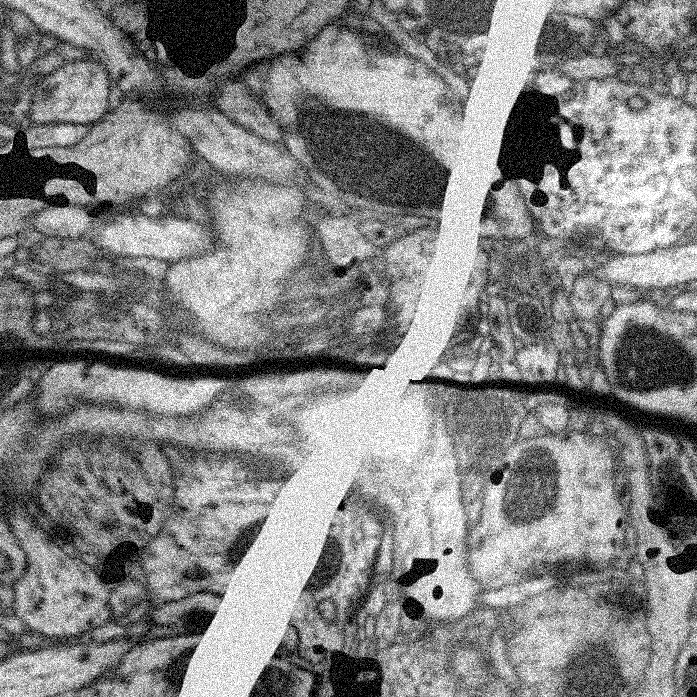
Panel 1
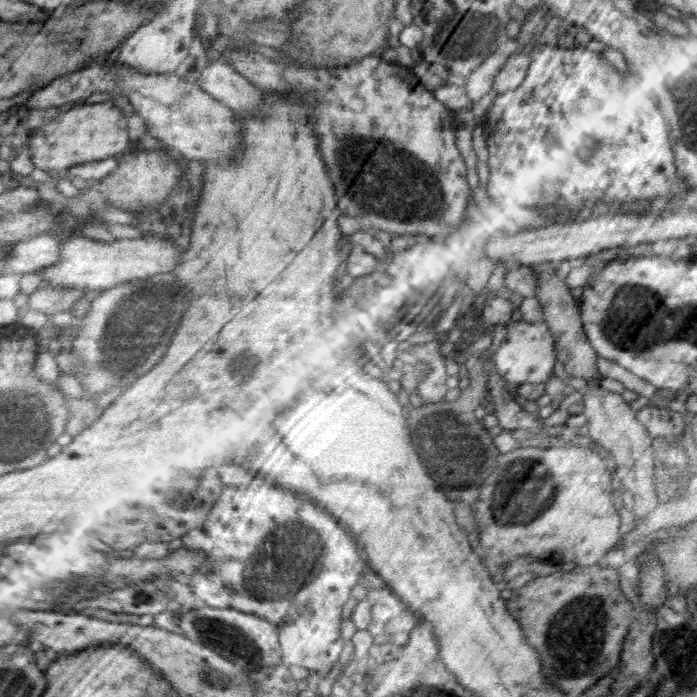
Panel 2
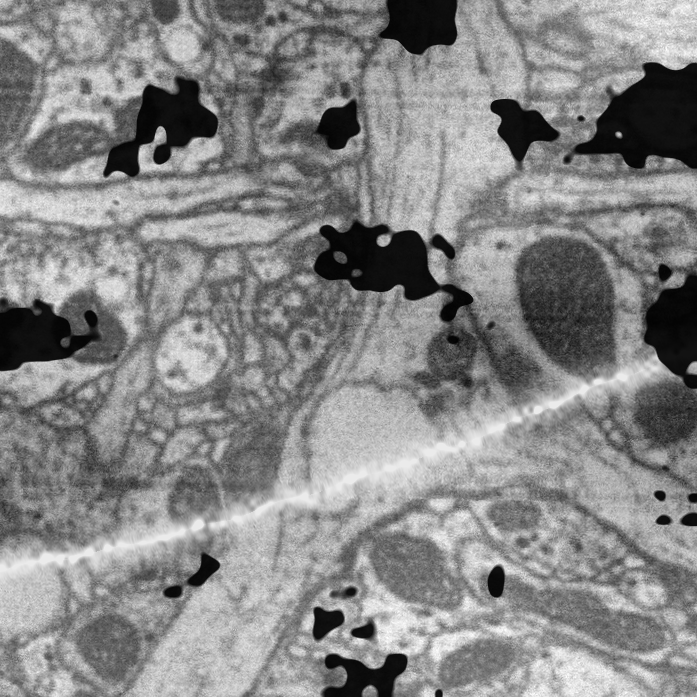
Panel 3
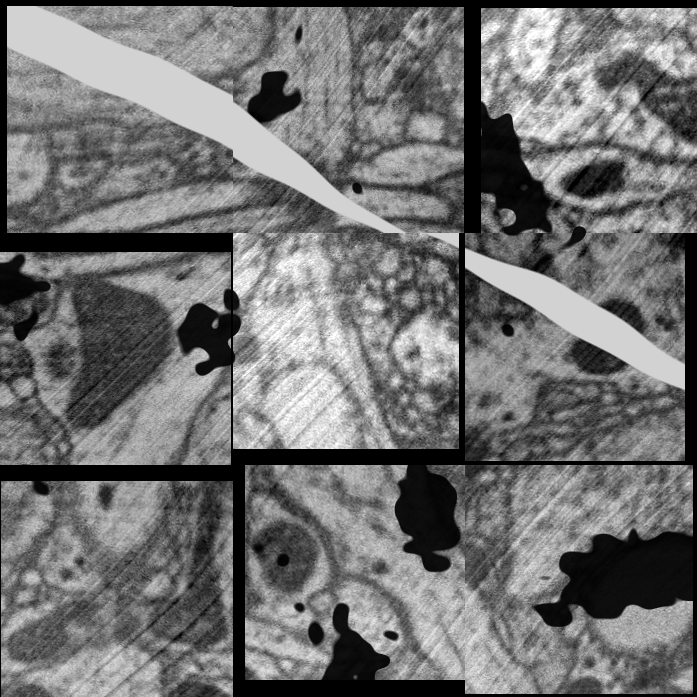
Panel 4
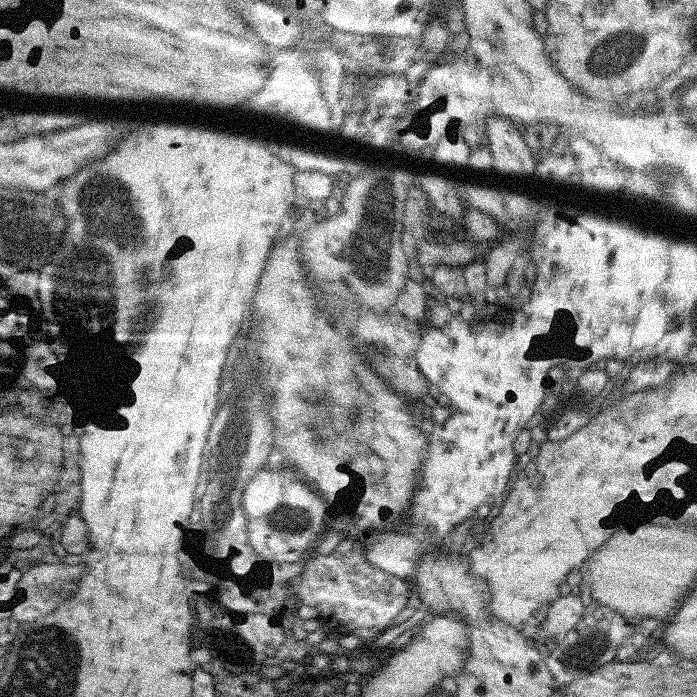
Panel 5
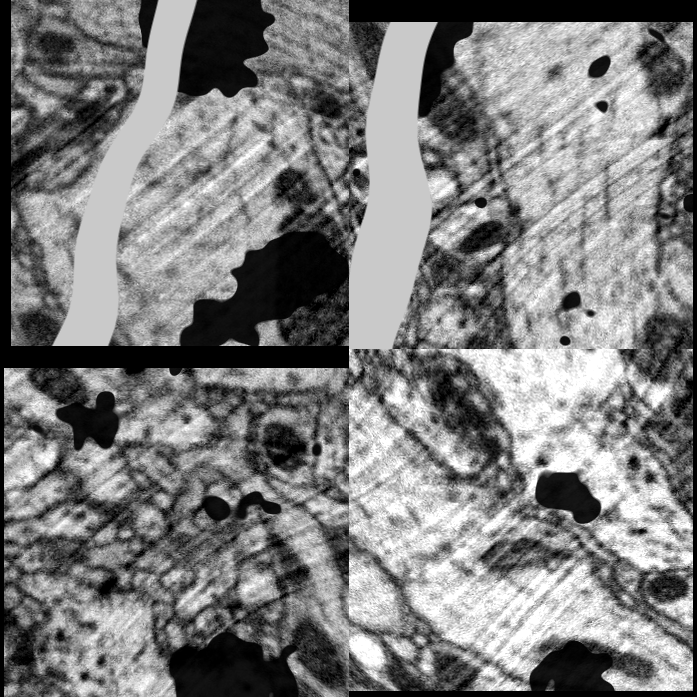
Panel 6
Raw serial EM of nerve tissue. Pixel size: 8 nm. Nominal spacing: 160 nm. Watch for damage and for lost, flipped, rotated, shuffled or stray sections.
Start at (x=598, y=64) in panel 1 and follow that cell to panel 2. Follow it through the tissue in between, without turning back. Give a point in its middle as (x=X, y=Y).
(x=480, y=84)

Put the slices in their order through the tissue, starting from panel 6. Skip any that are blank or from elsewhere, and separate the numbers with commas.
6, 5, 4, 3, 2, 1

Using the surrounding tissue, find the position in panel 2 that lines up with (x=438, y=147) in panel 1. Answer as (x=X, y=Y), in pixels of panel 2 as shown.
(x=444, y=176)

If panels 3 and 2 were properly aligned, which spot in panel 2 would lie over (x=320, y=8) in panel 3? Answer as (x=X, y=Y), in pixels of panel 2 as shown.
(x=384, y=36)

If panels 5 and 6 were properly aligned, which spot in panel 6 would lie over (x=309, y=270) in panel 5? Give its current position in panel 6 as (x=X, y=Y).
(x=17, y=303)

